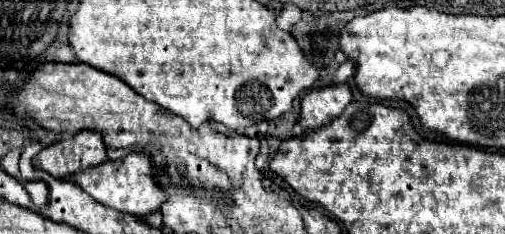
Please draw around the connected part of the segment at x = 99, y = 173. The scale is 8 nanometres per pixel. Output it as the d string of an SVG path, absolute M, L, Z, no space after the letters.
M130 152L120 160L106 160L98 164L98 168L86 168L76 174L76 184L88 192L96 202L110 206L118 212L130 212L136 216L146 216L158 210L166 202L166 192L154 180L154 160L150 159L150 152Z

